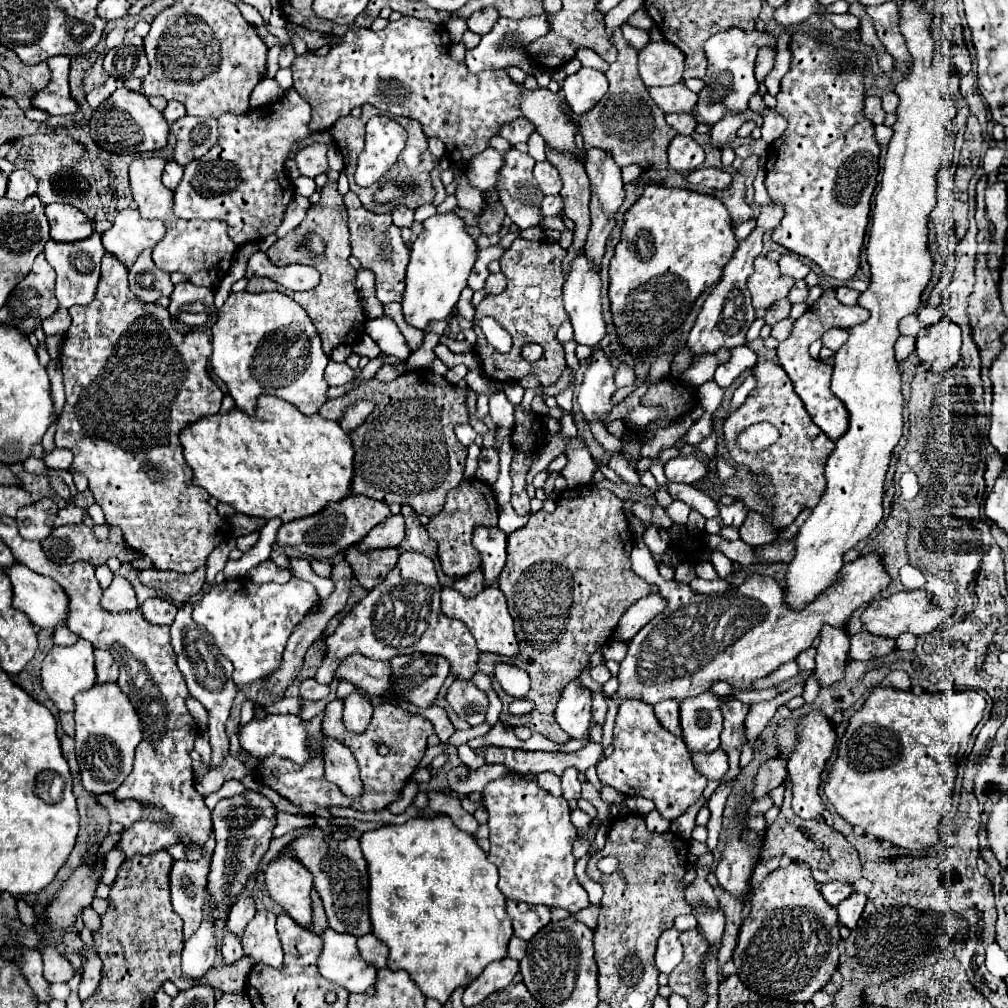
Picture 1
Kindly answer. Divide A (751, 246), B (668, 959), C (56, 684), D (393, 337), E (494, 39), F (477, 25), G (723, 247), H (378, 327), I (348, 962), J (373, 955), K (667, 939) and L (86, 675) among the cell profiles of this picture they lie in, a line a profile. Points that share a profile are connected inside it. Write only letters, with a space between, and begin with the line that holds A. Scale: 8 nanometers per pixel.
A
B K
C L
D H
E
F
G
I
J

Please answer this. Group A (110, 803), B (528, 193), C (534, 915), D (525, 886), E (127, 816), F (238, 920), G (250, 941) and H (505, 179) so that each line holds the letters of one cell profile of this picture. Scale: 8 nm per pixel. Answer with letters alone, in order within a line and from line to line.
A E
B H
C
D
F
G

